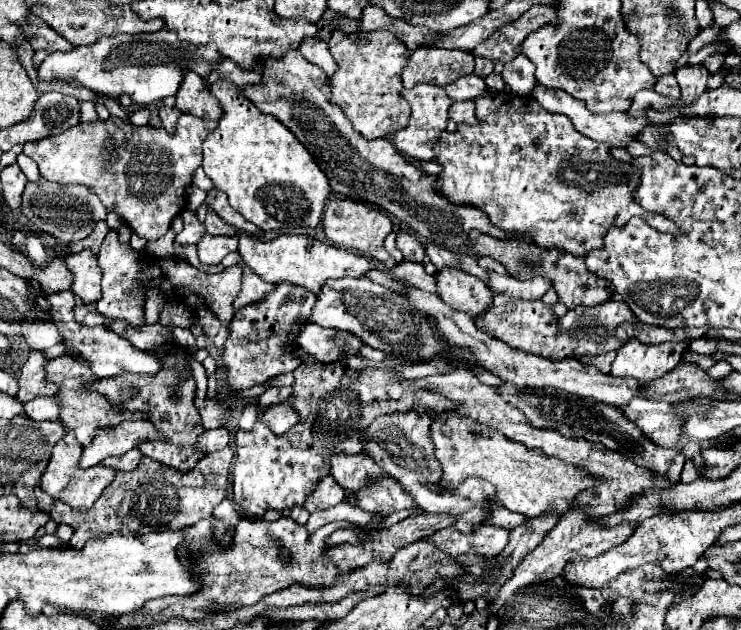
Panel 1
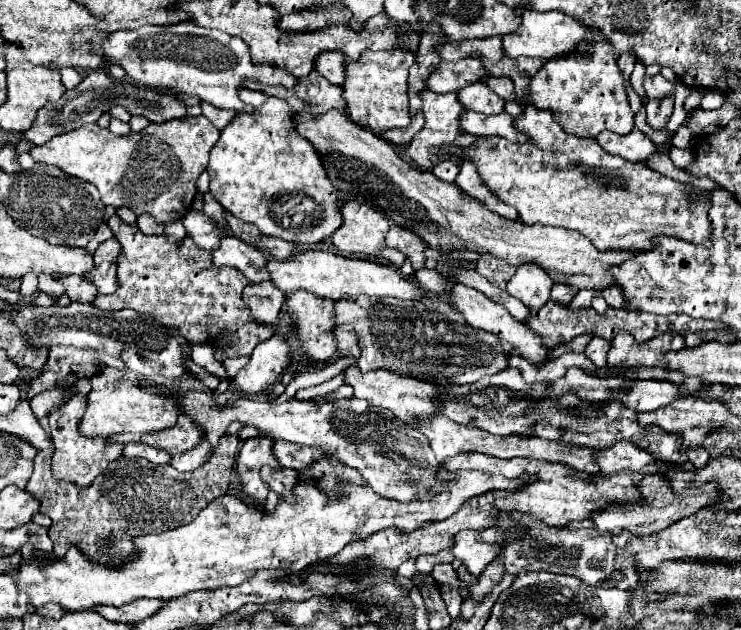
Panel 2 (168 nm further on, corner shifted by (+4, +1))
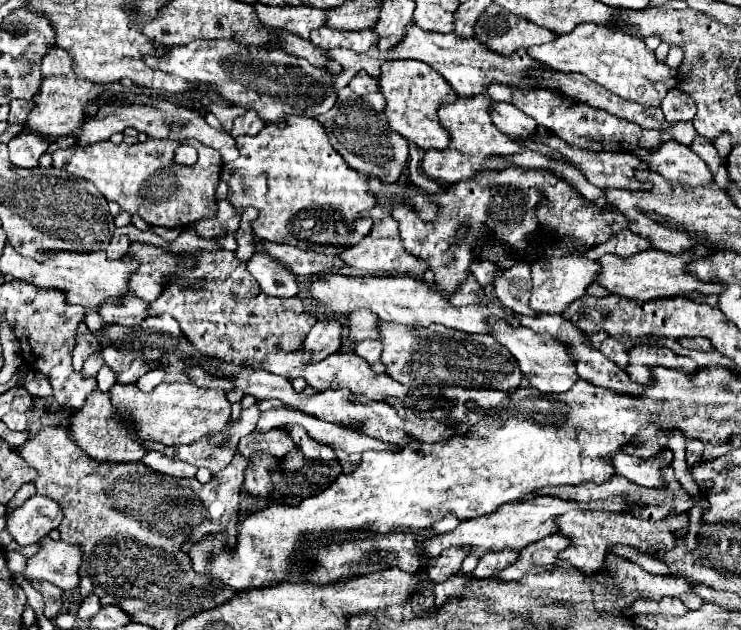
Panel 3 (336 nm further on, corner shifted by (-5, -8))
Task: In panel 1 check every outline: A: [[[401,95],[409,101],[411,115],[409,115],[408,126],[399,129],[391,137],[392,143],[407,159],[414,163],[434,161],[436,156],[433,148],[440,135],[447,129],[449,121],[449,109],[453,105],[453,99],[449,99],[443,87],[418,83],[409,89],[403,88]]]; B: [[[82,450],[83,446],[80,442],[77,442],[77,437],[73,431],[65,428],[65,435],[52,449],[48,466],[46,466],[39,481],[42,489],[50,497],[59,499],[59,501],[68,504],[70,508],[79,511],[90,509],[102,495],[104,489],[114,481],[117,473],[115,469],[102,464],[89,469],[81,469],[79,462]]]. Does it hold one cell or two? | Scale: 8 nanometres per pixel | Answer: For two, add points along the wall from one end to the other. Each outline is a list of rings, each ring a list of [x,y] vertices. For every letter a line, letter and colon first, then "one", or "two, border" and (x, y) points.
A: one
B: one

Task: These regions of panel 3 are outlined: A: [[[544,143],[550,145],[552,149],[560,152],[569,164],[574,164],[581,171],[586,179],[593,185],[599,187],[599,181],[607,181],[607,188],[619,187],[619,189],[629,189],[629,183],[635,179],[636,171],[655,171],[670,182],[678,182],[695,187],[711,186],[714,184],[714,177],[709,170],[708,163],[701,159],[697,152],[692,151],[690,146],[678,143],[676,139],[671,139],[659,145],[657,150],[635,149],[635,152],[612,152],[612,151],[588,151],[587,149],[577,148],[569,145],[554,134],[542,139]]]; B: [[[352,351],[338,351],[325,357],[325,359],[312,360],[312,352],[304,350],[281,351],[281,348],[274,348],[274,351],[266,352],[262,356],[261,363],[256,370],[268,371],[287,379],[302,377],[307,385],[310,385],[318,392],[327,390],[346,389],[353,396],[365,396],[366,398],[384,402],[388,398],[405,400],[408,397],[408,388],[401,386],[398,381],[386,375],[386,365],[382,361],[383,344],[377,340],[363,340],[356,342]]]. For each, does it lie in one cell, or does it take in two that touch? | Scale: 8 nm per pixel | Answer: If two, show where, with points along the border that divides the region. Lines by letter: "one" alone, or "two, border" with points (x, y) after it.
A: two, border (633, 152), (645, 159), (652, 170)
B: two, border (354, 352), (374, 370), (385, 373)

